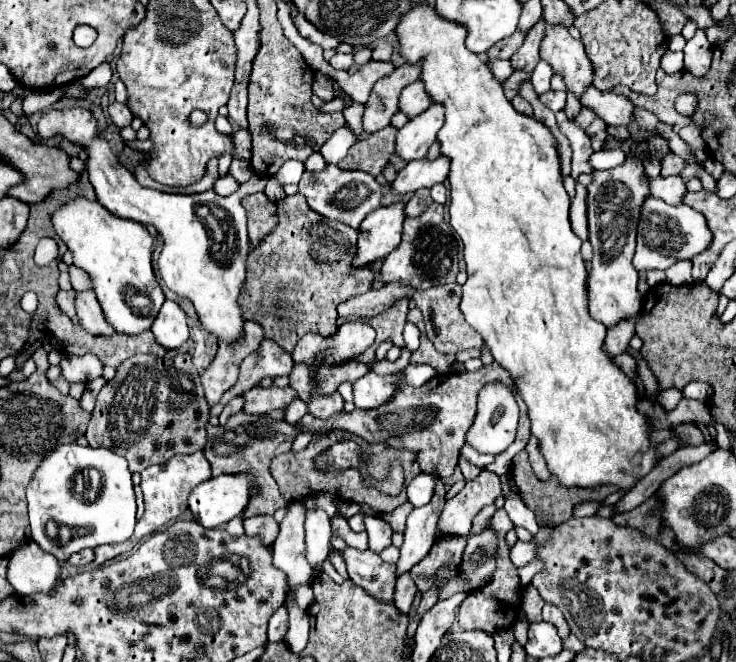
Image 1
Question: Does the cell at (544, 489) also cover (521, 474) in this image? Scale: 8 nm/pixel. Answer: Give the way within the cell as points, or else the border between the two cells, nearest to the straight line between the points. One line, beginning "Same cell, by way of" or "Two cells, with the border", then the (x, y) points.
Same cell, by way of (532, 482)

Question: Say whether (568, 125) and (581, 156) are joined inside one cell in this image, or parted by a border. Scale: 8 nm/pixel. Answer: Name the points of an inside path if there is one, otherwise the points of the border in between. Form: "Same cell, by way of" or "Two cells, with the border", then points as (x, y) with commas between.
Same cell, by way of (577, 141)

